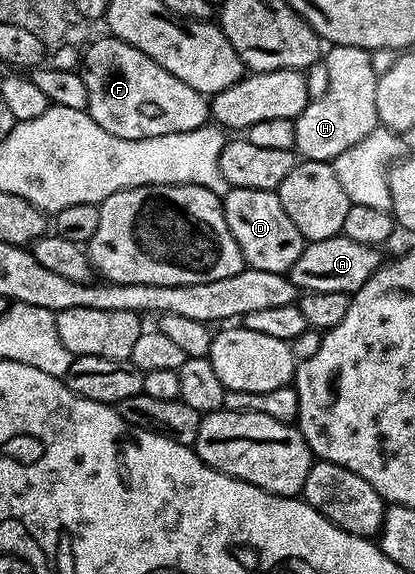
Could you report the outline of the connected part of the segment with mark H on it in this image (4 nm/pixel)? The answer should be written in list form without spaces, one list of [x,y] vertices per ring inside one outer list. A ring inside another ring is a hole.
[[[331,46],[325,52],[324,61],[328,65],[328,89],[324,97],[312,99],[304,113],[300,113],[294,120],[294,151],[303,160],[315,159],[328,163],[340,157],[344,149],[352,149],[356,141],[364,141],[368,133],[379,127],[376,113],[376,85],[379,76],[376,69],[372,69],[372,57],[365,47]]]

